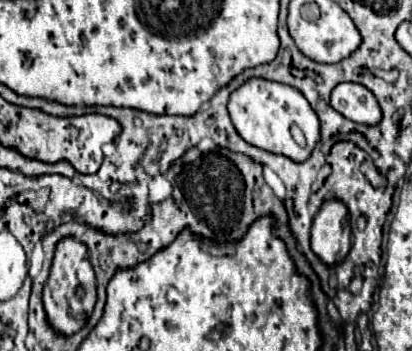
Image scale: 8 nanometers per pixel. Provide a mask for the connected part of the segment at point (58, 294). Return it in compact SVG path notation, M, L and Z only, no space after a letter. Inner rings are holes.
M63 237L55 247L51 273L43 287L43 303L45 303L45 311L47 311L47 319L49 319L51 327L63 335L73 335L75 331L79 331L85 325L85 321L93 313L95 299L97 299L95 273L89 263L87 247L81 241L77 241L75 237ZM79 289L83 291L83 297L77 295Z

